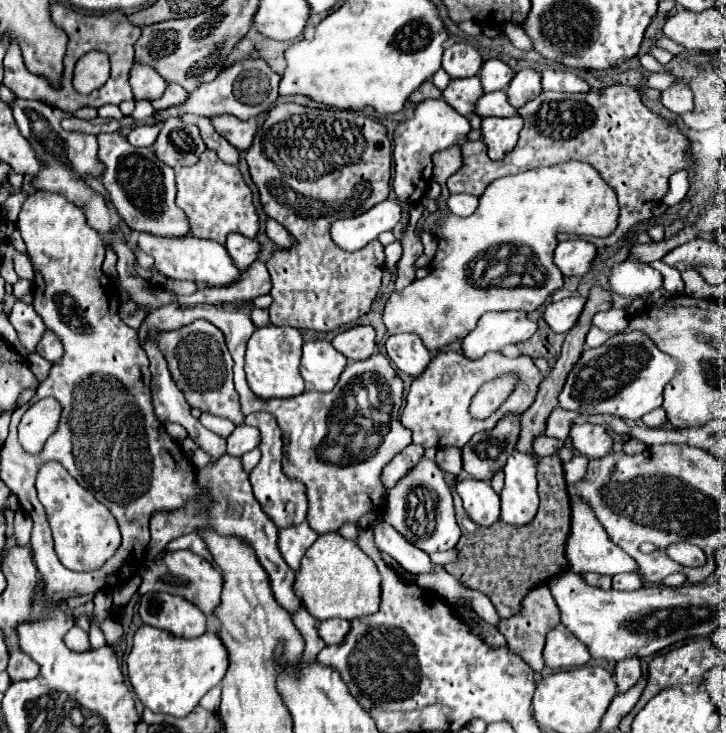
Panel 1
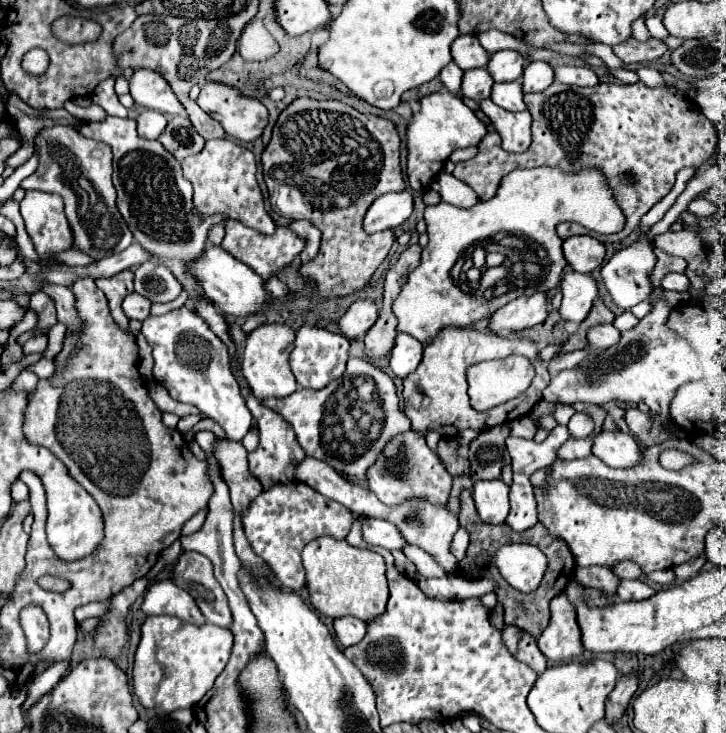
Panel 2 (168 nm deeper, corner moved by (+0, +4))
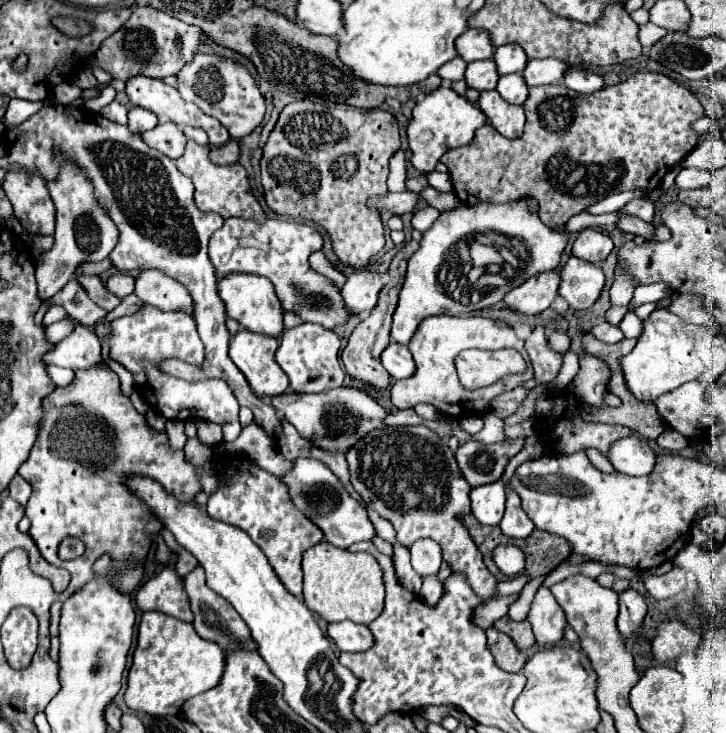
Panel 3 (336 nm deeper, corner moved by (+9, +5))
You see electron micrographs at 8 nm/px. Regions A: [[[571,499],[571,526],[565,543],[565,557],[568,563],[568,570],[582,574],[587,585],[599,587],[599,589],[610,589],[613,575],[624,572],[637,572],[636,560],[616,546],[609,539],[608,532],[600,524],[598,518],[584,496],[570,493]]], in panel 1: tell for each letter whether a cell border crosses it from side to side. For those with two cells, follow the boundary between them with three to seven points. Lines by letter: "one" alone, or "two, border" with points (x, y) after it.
A: two, border (582, 574), (595, 571), (612, 576)

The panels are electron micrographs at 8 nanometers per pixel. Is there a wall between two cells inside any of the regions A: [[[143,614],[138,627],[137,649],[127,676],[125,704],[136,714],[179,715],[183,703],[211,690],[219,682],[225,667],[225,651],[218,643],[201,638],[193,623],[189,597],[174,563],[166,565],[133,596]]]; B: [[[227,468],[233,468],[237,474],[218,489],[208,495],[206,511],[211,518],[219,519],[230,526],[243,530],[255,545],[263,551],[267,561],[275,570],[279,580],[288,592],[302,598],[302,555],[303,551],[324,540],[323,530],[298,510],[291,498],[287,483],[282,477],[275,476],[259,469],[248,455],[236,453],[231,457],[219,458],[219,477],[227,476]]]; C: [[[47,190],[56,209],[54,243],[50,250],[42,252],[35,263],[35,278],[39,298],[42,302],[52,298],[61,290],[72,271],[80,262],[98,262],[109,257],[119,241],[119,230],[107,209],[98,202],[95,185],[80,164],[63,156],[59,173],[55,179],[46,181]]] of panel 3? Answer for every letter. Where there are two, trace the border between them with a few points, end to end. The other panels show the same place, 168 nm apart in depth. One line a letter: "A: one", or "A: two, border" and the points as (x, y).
A: two, border (143, 613), (148, 610), (162, 611), (172, 617), (191, 623)
B: one
C: one

